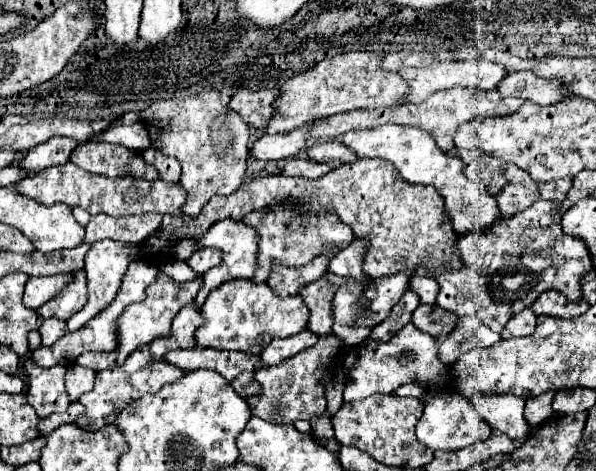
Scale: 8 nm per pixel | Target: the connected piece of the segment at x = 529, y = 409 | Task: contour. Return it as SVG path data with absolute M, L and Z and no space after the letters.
M547 390L545 394L539 394L535 398L527 398L525 420L529 422L529 426L539 426L539 422L543 422L543 420L553 416L551 402L553 402L555 394L557 394L555 390Z

